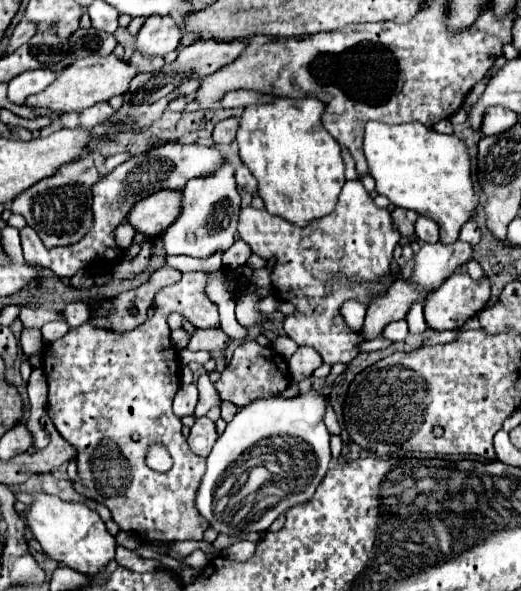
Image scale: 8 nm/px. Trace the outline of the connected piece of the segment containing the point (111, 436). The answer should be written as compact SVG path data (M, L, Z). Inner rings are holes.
M189 272L183 274L181 282L161 288L155 296L159 308L155 310L153 318L125 334L115 334L89 322L71 328L63 338L49 344L43 358L43 372L49 382L47 414L59 434L77 448L77 480L73 482L73 488L79 494L105 504L119 528L133 536L141 536L139 540L145 544L203 540L203 532L209 528L209 522L195 508L195 494L201 484L201 476L205 474L205 458L199 458L189 450L187 440L181 436L183 424L171 410L173 396L179 390L179 366L169 366L173 364L169 360L175 360L175 352L171 350L167 326L167 314L171 312L181 312L197 328L219 326L217 306L209 302L203 292L207 278L207 272ZM133 432L141 436L139 442L131 440ZM153 442L165 444L173 456L173 468L167 474L153 472L143 462L147 448Z

